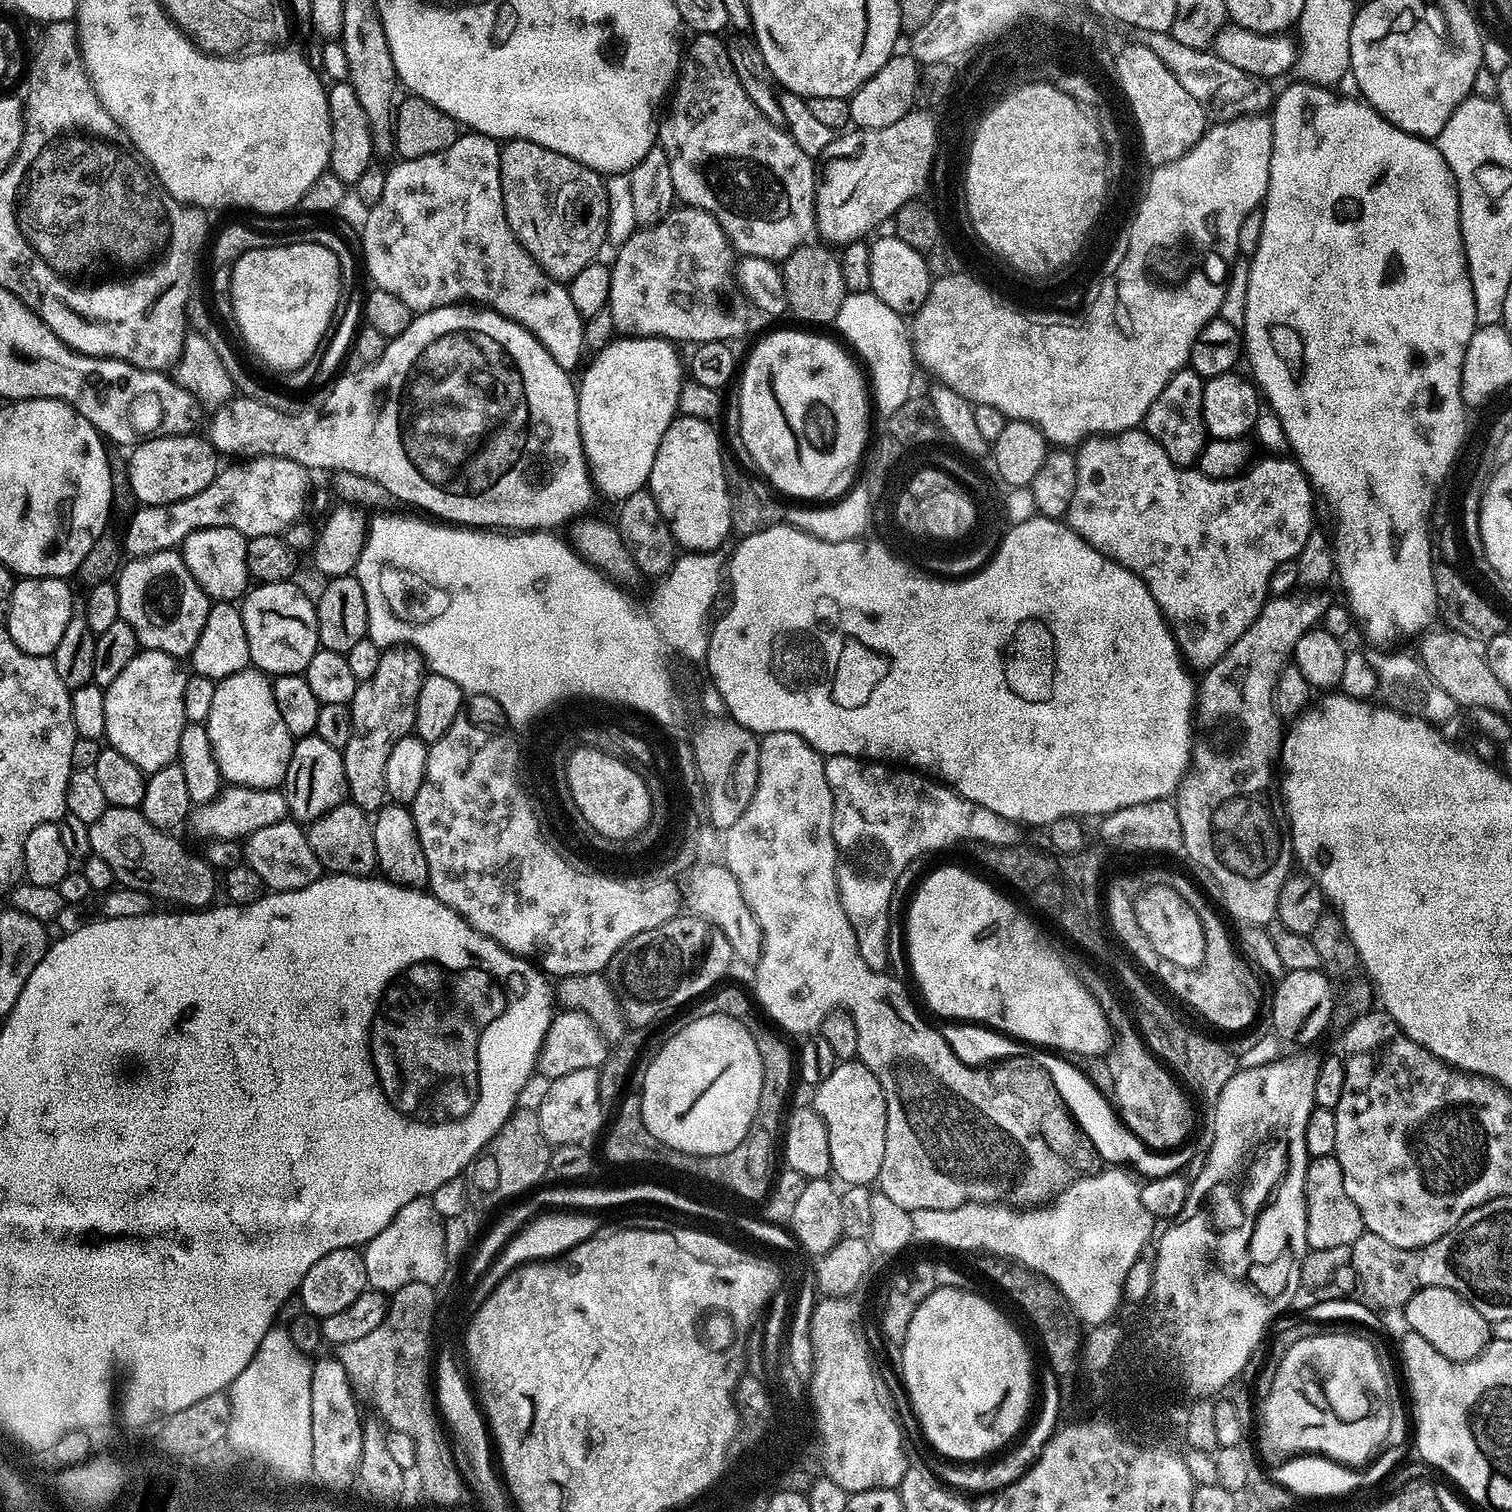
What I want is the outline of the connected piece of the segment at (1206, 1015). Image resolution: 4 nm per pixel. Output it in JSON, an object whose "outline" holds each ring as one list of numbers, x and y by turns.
{"outline":[[1186,874,1180,880,1180,888,1184,888,1182,898,1188,896,1186,902,1192,900,1190,906,1202,922,1206,950,1204,961,1197,968,1176,968,1175,974,1180,976,1180,981,1175,984,1175,999,1180,1002,1185,1000,1202,1019,1209,1020,1214,1027,1225,1028,1228,1032,1240,1032,1256,1020,1256,996,1252,993,1251,982,1248,981,1250,968,1234,943,1233,933,1231,936,1227,926,1220,921,1221,913,1216,913,1208,905,1207,898,1200,893,1199,886,1193,880,1191,875]]}

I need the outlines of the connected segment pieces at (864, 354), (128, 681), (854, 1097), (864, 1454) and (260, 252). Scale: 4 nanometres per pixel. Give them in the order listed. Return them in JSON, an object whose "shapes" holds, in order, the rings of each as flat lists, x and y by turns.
{"shapes":[[[869,290,847,293,832,324,852,344,859,354,857,357,862,362,864,360,867,375,870,377,870,388,879,408,892,411,902,406,913,391,912,372,916,370,915,352,905,317,890,309,890,306,886,306]],[[140,650,130,666,104,688,107,743,145,774,162,770,178,757,178,742,186,723,182,694,188,681,180,664,177,657,165,652]],[[859,1059,837,1063,836,1069,820,1084,815,1085,816,1097,810,1100,811,1107,824,1120,830,1142,832,1172,845,1185,871,1185,882,1170,882,1154,886,1154,886,1098,878,1078]],[[848,1298,821,1299,810,1318,809,1334,813,1344,810,1402,818,1409,821,1426,818,1433,818,1460,821,1465,824,1463,823,1475,832,1479,847,1494,875,1488,899,1489,910,1463,910,1457,904,1453,905,1435,889,1401,884,1401,881,1377,878,1368,872,1365,874,1352,864,1333,866,1324,864,1320,860,1321,860,1312,852,1302]],[[297,242,288,245,278,245,272,248,250,250,249,253,242,254,242,256,232,264,230,275,234,324,237,324,237,326,240,327,240,332,244,335,245,342,252,347,253,354,256,355,262,363,269,364,270,367,277,368,280,372,287,372,287,374,294,373,296,369,303,367,304,364,310,362,311,356,314,352,320,350,325,343,326,337,329,333,328,324,332,321,334,308,338,303,340,268,338,258,335,256,334,251,328,249,324,245,309,242]]]}

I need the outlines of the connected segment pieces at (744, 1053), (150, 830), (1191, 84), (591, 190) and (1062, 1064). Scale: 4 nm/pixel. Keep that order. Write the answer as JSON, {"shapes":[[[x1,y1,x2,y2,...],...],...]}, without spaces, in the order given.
{"shapes":[[[717,1012,712,1016,700,1014,697,1017,697,1020,682,1025,653,1056,650,1056,648,1069,642,1077,644,1089,640,1088,638,1092,641,1098,641,1118,644,1120,646,1130,650,1132,653,1138,658,1143,664,1144,665,1147,671,1148,673,1153,684,1152,690,1156,726,1154,730,1150,734,1150,734,1146,738,1146,742,1142,742,1138,748,1136,750,1126,756,1117,758,1102,762,1094,762,1058,758,1058,758,1046,754,1046,754,1038,750,1034,750,1030,746,1030,746,1026,742,1026,742,1022]],[[110,806,102,814,102,818,98,818,98,822,88,825,88,829,90,830,92,855,102,858,102,862,108,863,114,870,117,885,142,890,154,898,155,896,169,896,170,899,178,903,175,905,187,906,192,910,200,910,213,903,212,895,218,892,218,876,212,865,208,863,207,859,200,857,199,860,198,857,191,856,172,837,175,835,169,834,165,829,155,828,139,808]],[[1140,30,1135,43,1146,42,1146,50,1158,54,1162,66,1182,82,1186,94,1194,98,1204,108,1205,113,1213,121,1225,122,1237,120,1240,116,1264,114,1274,103,1274,88,1262,76,1251,76,1246,70,1238,70,1238,66,1230,66,1230,62,1222,62,1215,52,1204,48,1191,48,1178,42,1171,32,1158,30]],[[514,139,501,147,500,177,510,230,514,230,518,242,551,280,571,282,578,270,586,270,586,266,599,257,596,255,608,238,608,189,601,173,574,162,574,158,566,158,566,154,546,150,546,146,538,146,538,142]],[[1044,1052,1037,1065,1046,1069,1050,1078,1054,1081,1055,1089,1058,1090,1059,1097,1068,1108,1068,1112,1076,1120,1076,1124,1091,1140,1091,1144,1099,1152,1103,1163,1110,1163,1110,1166,1130,1165,1145,1179,1154,1177,1173,1176,1181,1173,1197,1149,1192,1146,1182,1146,1175,1150,1163,1152,1146,1147,1132,1131,1124,1124,1117,1114,1113,1103,1098,1090,1096,1086,1080,1070,1078,1070,1069,1059,1054,1052]]]}

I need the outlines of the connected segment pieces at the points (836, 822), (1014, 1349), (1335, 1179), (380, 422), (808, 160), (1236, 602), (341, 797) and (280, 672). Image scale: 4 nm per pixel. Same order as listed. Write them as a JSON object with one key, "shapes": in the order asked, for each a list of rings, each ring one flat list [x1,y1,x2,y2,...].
{"shapes":[[[829,756,824,761,824,769,834,798,832,829,840,905,856,935,858,950,866,966,884,970,889,967,888,911,892,908,892,895,896,892,896,883,899,882,904,867,911,860,918,859,923,852,936,852,959,840,977,840,980,844,992,844,991,846,1012,846,1019,841,1016,839,1022,828,1016,820,999,816,994,810,986,810,986,806,966,799,955,788,904,766,889,766,859,756]],[[943,1288,942,1290,934,1290,934,1294,927,1296,917,1306,910,1318,910,1326,906,1330,904,1352,898,1361,898,1368,902,1373,903,1389,907,1392,908,1401,916,1413,917,1421,923,1432,923,1439,927,1442,929,1440,942,1455,949,1456,952,1459,949,1461,952,1462,980,1462,999,1453,1005,1445,1017,1439,1018,1433,1025,1427,1026,1421,1029,1419,1028,1407,1032,1404,1032,1360,1028,1357,1028,1348,1024,1345,1019,1330,986,1297,979,1296,978,1293,972,1291,968,1288]],[[1335,1155,1309,1159,1304,1179,1304,1197,1308,1199,1306,1238,1309,1249,1330,1250,1330,1246,1351,1248,1366,1230,1362,1214,1358,1214,1358,1206,1354,1206,1354,1202,1350,1202,1350,1194,1346,1194,1346,1182,1342,1182,1342,1166,1338,1166]],[[453,306,422,312,413,315,410,326,406,326,402,334,391,337,385,343,384,353,382,358,378,358,378,362,363,365,356,371,360,372,345,371,331,385,333,388,329,390,324,405,317,412,298,410,293,414,278,413,268,405,237,395,211,415,212,429,206,433,207,439,217,453,224,455,225,452,228,456,234,456,230,458,281,456,284,459,292,459,309,470,332,468,331,470,336,472,362,474,378,482,378,486,383,486,392,495,393,501,401,500,404,504,413,504,414,507,429,512,429,517,452,526,467,526,479,530,511,530,513,533,556,530,559,529,559,524,566,524,571,518,583,517,591,509,588,507,592,504,594,489,587,472,587,461,584,459,584,447,581,444,578,426,577,385,568,377,571,376,569,369,554,362,546,346,542,346,538,338,531,336,514,321,480,306]],[[701,32,691,37,692,45,685,47,680,61,680,74,674,85,674,91,670,96,670,103,667,105,668,117,661,119,658,124,658,147,664,151,666,158,670,162,670,178,674,178,674,190,676,199,681,205,689,208,697,208,706,214,710,214,716,220,718,226,724,231,724,236,728,239,729,245,740,256,753,256,754,258,766,258,783,262,786,257,800,247,809,239,808,235,813,235,816,227,816,182,818,179,818,168,813,157,807,156,794,142,794,138,789,136,779,125,771,124,762,116,762,112,750,100,746,90,742,88,742,83,738,80,738,74,728,57,728,45,724,40,720,41,719,35,710,32]],[[1139,427,1128,428,1125,432,1115,434,1090,435,1079,445,1075,458,1078,478,1074,486,1074,498,1070,498,1068,507,1066,517,1068,527,1073,528,1094,550,1098,550,1106,558,1118,562,1126,570,1130,570,1135,576,1142,578,1142,582,1150,590,1154,602,1158,602,1160,613,1164,616,1168,627,1171,628,1176,645,1180,647,1181,657,1186,661,1189,669,1207,670,1214,667,1224,657,1226,650,1230,650,1230,646,1234,646,1234,642,1238,642,1238,638,1242,638,1242,634,1246,634,1246,630,1250,630,1250,622,1254,622,1254,618,1258,618,1264,601,1270,596,1268,579,1272,571,1279,564,1295,560,1306,543,1306,538,1314,530,1314,524,1312,524,1314,489,1309,484,1306,474,1295,459,1263,458,1264,460,1257,459,1247,471,1239,476,1233,476,1231,480,1215,480,1202,475,1195,467,1178,467,1174,462,1170,462,1166,450,1162,450,1162,446,1149,432,1145,432]],[[315,734,299,737,292,746,282,791,288,799,288,816,291,819,297,822,321,820,330,810,345,803,349,795,343,751,330,746,330,742,322,742,322,738]],[[296,582,257,583,243,597,239,610,246,626,246,642,250,642,252,664,269,677,303,674,310,666,310,658,321,649,316,605]]]}

